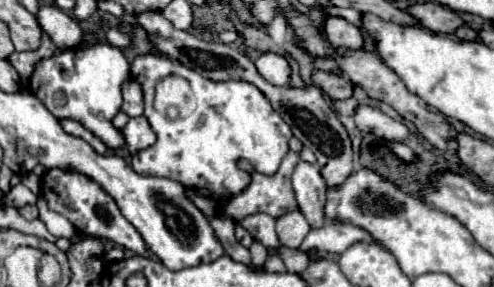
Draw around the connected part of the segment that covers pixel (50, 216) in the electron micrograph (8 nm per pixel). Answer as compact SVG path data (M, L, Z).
M38 197L38 211L40 211L40 219L46 223L48 231L54 237L66 237L66 239L74 239L78 235L76 227L72 227L72 223L68 219L64 219L62 215L54 213L48 209L48 205L44 203L44 197Z

